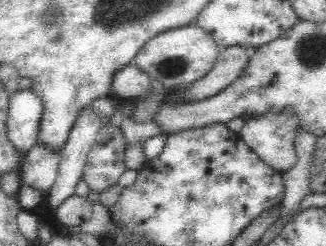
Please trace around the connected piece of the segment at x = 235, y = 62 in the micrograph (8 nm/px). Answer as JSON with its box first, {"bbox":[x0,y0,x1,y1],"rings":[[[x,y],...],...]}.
{"bbox":[166,45,257,105],"rings":[[[231,45],[220,50],[218,58],[209,73],[203,79],[195,81],[193,85],[169,89],[166,103],[179,105],[201,101],[213,95],[217,95],[221,89],[233,84],[245,69],[249,58],[254,54],[257,47],[243,47]]]}

